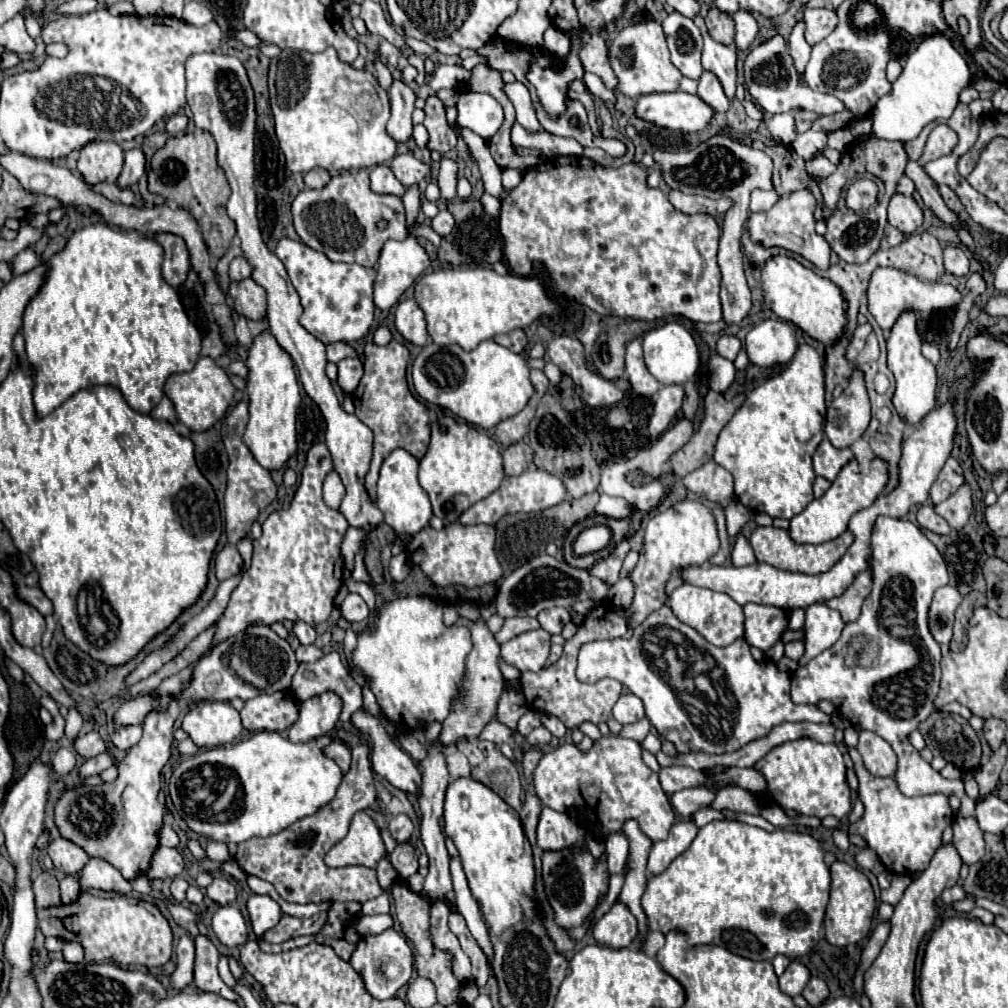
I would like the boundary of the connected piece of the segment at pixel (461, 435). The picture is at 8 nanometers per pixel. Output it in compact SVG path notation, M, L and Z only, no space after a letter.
M443 415L431 425L431 441L419 461L419 485L427 491L439 519L455 523L467 507L497 491L503 477L499 445L491 437L451 415Z

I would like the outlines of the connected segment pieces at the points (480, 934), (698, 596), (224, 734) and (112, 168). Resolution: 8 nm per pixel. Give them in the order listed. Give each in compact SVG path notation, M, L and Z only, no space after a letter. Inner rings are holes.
M457 857L451 859L451 879L453 879L453 891L455 891L457 911L465 917L471 935L477 939L479 947L485 951L487 959L491 961L493 949L491 949L489 933L487 933L487 927L485 927L483 917L479 913L477 901L475 901L475 897L469 891L469 885L467 885L467 879L465 879L465 873L463 873L463 867L461 867L461 861Z
M681 585L673 591L673 613L687 625L695 627L711 645L717 647L725 647L731 645L735 639L741 639L745 633L745 625L743 625L743 607L737 605L731 597L725 597L723 593L711 591L711 589L703 589L703 587L695 587L695 585Z
M201 701L183 719L183 729L195 745L215 747L239 739L243 733L241 717L227 701Z
M113 141L89 143L81 149L77 171L87 185L101 181L115 183L123 167L123 149Z

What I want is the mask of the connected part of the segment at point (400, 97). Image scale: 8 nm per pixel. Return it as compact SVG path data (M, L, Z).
M393 79L389 87L389 99L391 99L391 119L387 123L387 133L399 141L405 143L411 137L413 125L411 125L411 113L415 105L415 93L407 83L401 83L399 79Z

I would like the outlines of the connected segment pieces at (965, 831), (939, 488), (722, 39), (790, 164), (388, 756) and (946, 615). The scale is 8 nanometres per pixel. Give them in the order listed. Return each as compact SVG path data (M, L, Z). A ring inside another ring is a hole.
M957 817L953 823L953 845L959 851L963 863L973 865L977 863L985 853L985 841L983 831L979 829L977 821L973 817L963 819Z
M949 457L949 459L945 461L945 465L943 465L939 477L937 477L937 481L935 481L933 487L931 487L931 499L933 499L933 503L945 501L945 499L947 499L949 495L953 495L963 483L965 483L965 479L963 479L963 469L961 469L961 465L959 465L953 457Z
M711 7L709 13L707 13L707 17L705 17L705 23L707 23L709 35L715 41L719 41L723 45L733 45L735 23L733 23L733 17L729 13L723 13L717 7Z
M778 144L773 150L771 156L774 162L773 186L779 196L793 193L797 189L809 189L809 191L813 191L817 201L823 205L817 181L807 175L807 171L803 167L803 159L797 157L791 147ZM779 158L782 158L782 161Z
M359 709L351 723L361 733L367 733L373 743L371 751L371 765L377 775L387 779L393 787L399 791L417 795L417 789L421 789L421 771L411 759L409 753L399 749L393 739L387 735L387 731L381 727L379 719L373 715L367 715L363 709Z
M951 585L939 587L933 595L929 607L929 631L939 645L951 641L951 627L953 627L953 613L961 603L961 595Z

